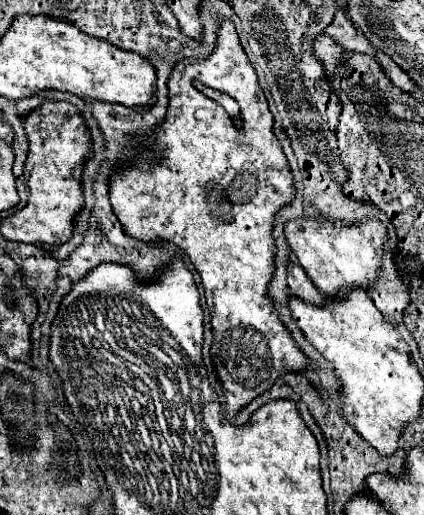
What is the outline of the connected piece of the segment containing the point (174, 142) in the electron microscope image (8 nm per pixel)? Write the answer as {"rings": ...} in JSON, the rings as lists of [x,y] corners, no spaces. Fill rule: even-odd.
{"rings":[[[229,18],[221,20],[211,56],[203,60],[183,58],[183,62],[175,64],[167,82],[167,98],[167,116],[155,128],[149,152],[141,152],[141,156],[129,164],[119,164],[109,176],[109,200],[119,222],[131,236],[139,240],[169,240],[189,254],[201,276],[207,308],[211,312],[211,360],[225,392],[227,414],[235,416],[255,396],[271,388],[283,372],[301,372],[307,368],[307,356],[297,348],[291,334],[281,324],[271,300],[265,300],[267,282],[275,272],[275,242],[271,236],[273,216],[281,206],[293,200],[293,176],[281,144],[273,134],[273,116],[267,108],[263,90],[257,84],[255,70],[249,64]],[[195,78],[235,98],[241,106],[239,122],[235,122],[215,100],[203,96],[193,86]]]}

